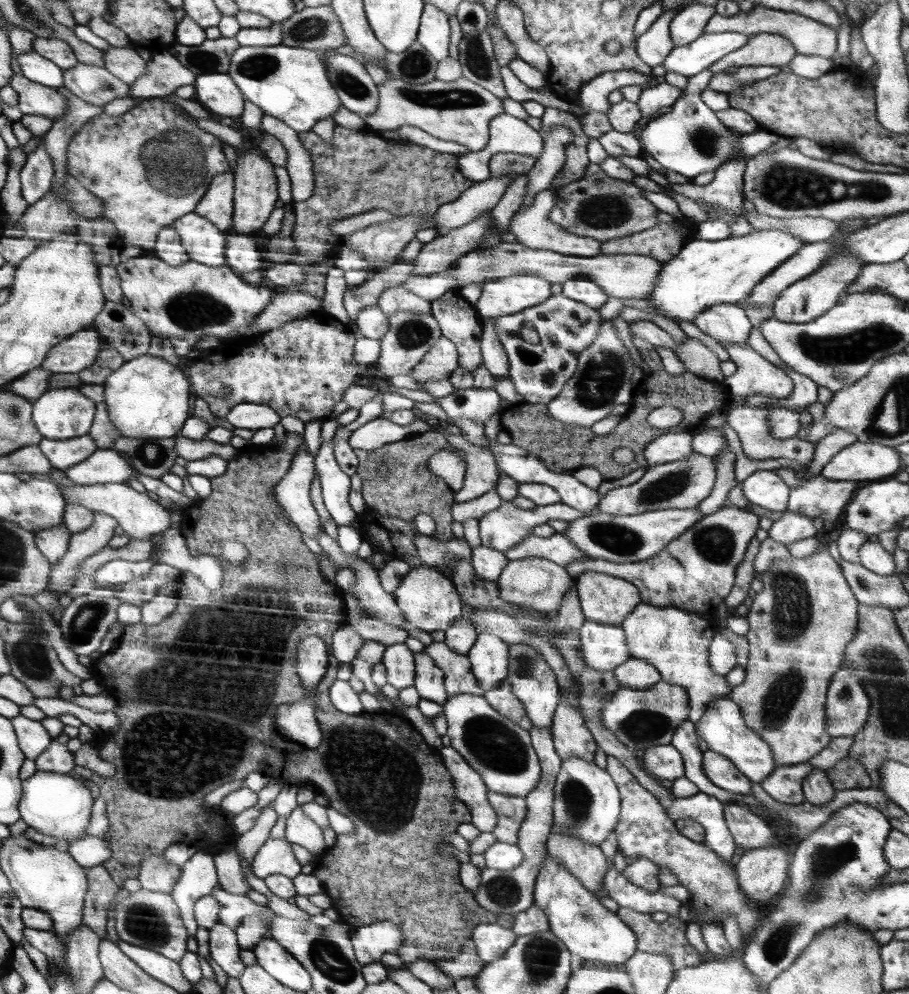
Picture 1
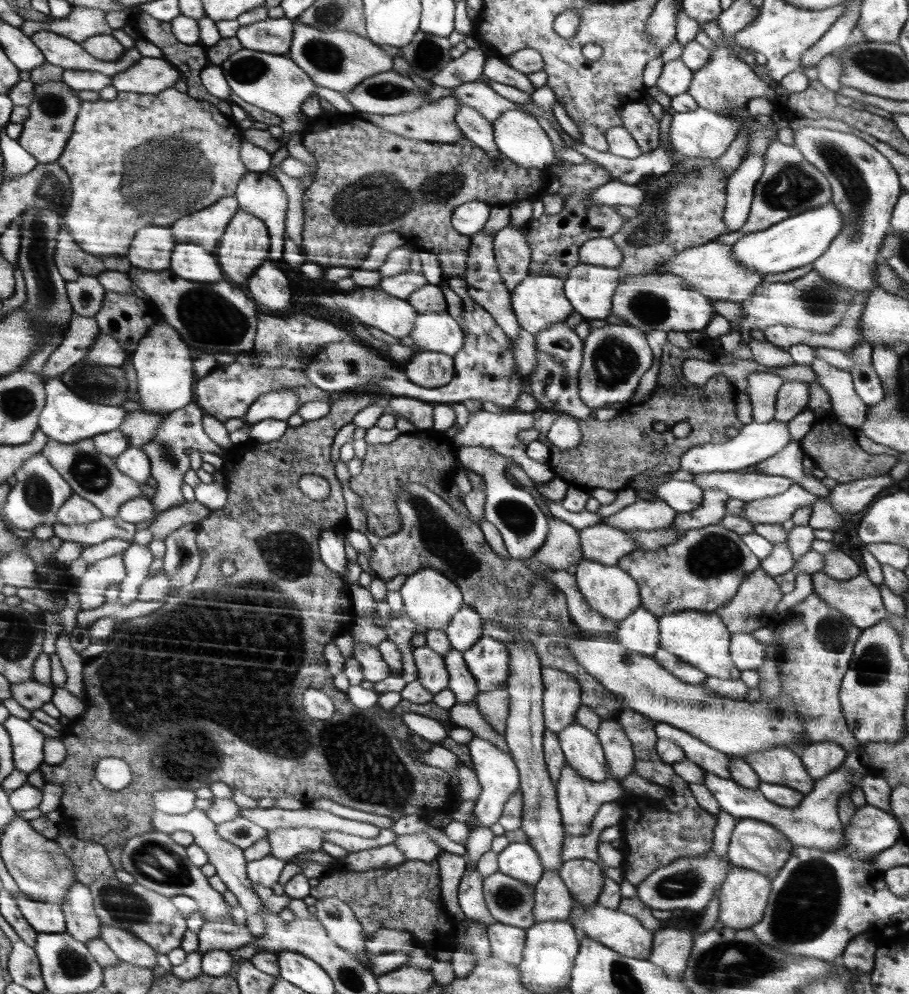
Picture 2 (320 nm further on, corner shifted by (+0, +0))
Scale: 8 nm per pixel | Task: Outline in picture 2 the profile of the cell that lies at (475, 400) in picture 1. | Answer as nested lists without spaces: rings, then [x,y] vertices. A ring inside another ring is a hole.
[[[485,446],[459,447],[456,455],[468,471],[480,475],[486,482],[484,516],[497,526],[509,556],[513,559],[528,559],[544,544],[549,524],[547,516],[538,508],[529,492],[517,488],[506,478],[509,457]]]

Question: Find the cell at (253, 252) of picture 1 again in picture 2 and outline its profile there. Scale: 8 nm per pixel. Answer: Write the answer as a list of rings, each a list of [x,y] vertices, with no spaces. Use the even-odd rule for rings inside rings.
[[[274,263],[261,264],[249,279],[248,289],[254,300],[268,313],[286,311],[291,306],[293,292],[288,278]]]

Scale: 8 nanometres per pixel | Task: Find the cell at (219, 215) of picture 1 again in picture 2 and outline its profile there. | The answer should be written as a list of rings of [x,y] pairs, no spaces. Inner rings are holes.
[[[226,196],[205,210],[178,219],[169,225],[177,244],[201,244],[215,253],[221,236],[238,209],[235,196]]]

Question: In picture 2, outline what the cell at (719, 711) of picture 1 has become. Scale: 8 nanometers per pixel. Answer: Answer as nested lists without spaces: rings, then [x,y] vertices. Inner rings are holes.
[[[773,746],[770,750],[751,752],[743,757],[761,782],[788,785],[803,795],[810,794],[816,780],[810,776],[799,753],[786,746]]]

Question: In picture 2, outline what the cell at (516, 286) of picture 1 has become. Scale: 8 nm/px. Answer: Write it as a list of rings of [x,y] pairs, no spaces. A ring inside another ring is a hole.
[[[530,273],[511,292],[511,305],[522,329],[532,335],[546,331],[557,322],[563,322],[574,308],[564,291],[565,280],[552,275],[536,275]]]

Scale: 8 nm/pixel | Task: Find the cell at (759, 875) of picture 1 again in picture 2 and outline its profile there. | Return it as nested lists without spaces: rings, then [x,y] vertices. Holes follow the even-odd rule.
[[[732,866],[719,893],[718,926],[735,928],[736,930],[754,927],[755,924],[758,924],[763,919],[772,890],[773,880],[770,877],[766,877],[766,874],[749,868],[742,868],[741,866]]]

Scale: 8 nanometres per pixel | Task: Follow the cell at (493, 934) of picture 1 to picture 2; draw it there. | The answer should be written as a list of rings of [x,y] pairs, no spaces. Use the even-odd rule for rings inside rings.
[[[496,921],[487,927],[491,957],[518,966],[522,963],[522,951],[527,939],[527,929]]]

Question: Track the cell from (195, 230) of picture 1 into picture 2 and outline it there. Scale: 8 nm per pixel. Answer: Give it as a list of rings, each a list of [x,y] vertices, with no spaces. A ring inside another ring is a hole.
[[[150,226],[138,232],[138,240],[130,245],[126,257],[131,268],[160,271],[170,267],[173,248],[176,246],[177,241],[169,226]]]

